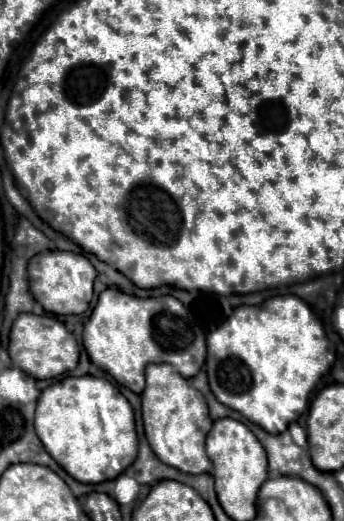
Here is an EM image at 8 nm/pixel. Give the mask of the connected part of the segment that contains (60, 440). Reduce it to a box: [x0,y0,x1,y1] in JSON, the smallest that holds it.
[36,376,138,484]

